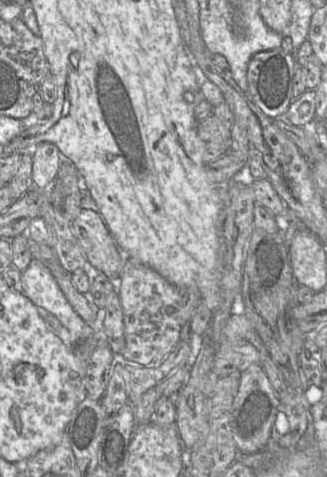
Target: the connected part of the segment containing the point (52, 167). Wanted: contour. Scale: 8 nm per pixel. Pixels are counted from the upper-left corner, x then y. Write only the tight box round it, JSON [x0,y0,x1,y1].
[32,142,65,189]

